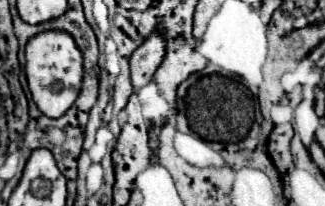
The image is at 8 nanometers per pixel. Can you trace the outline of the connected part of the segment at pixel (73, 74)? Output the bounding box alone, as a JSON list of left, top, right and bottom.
[25,31,83,117]

